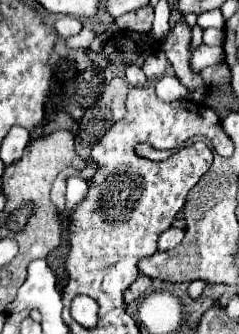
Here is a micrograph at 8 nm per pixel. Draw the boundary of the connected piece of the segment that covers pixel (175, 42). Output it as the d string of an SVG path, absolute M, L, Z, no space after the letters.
M182 17L178 19L178 23L174 25L172 29L172 35L166 37L164 45L162 45L162 51L166 53L168 61L172 63L174 67L174 73L180 81L186 83L192 83L196 87L200 87L204 81L200 75L194 75L188 67L188 59L190 59L190 51L188 51L188 45L190 45L190 27L182 21Z

